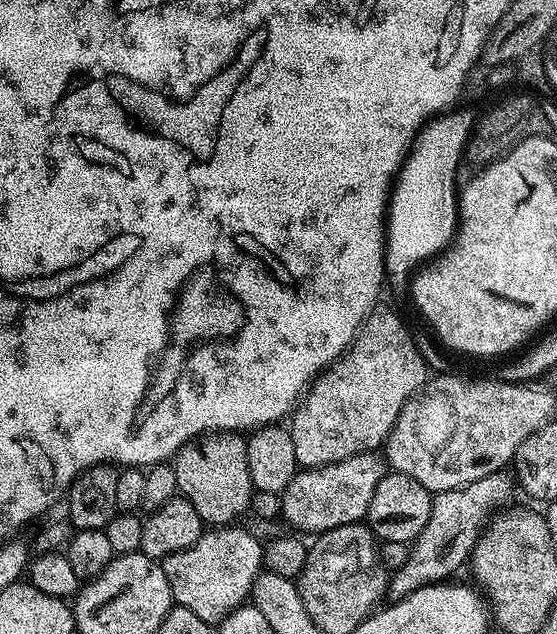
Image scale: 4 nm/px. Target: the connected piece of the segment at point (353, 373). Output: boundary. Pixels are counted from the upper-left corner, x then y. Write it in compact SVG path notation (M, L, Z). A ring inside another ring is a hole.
M372 310L364 319L350 347L330 367L320 371L311 380L301 402L292 410L289 430L293 437L293 453L297 453L300 468L324 467L345 461L345 457L353 457L363 451L382 448L401 409L427 382L427 363L423 360L410 329L393 312L379 310Z

